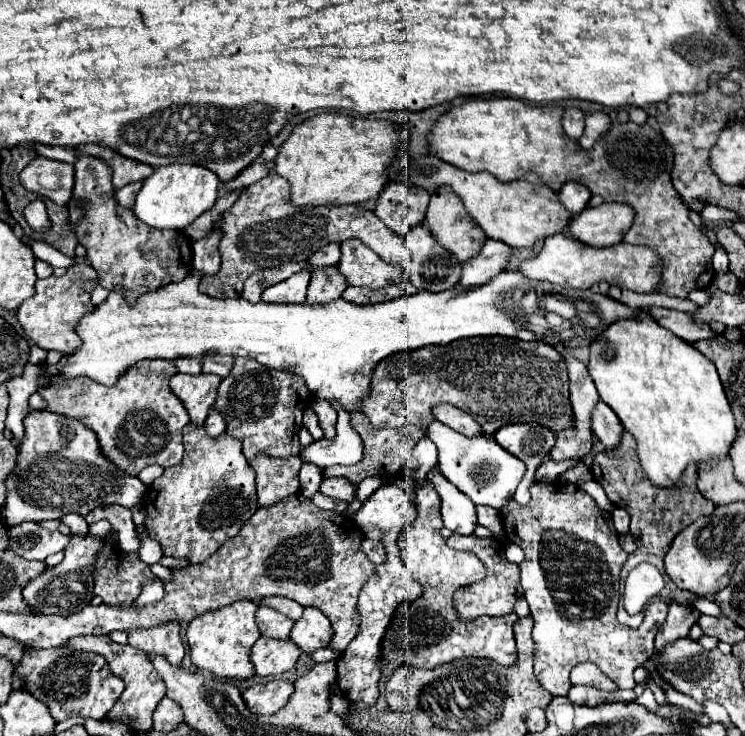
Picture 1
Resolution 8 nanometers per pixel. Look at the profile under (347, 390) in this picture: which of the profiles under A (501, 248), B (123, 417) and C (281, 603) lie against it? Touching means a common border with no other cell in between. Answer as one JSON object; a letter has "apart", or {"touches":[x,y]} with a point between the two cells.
{"A":{"touches":[480,285]},"B":{"touches":[118,376]},"C":"apart"}

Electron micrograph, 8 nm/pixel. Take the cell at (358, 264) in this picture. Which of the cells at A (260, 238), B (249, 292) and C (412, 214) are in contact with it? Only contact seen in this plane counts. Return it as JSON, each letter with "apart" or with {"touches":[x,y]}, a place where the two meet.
{"A":{"touches":[376,253]},"B":"apart","C":"apart"}

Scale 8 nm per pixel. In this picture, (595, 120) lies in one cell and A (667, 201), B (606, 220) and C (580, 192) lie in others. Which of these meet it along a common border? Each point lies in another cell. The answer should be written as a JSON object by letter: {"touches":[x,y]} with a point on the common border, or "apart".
{"A":{"touches":[595,143]},"B":"apart","C":"apart"}

